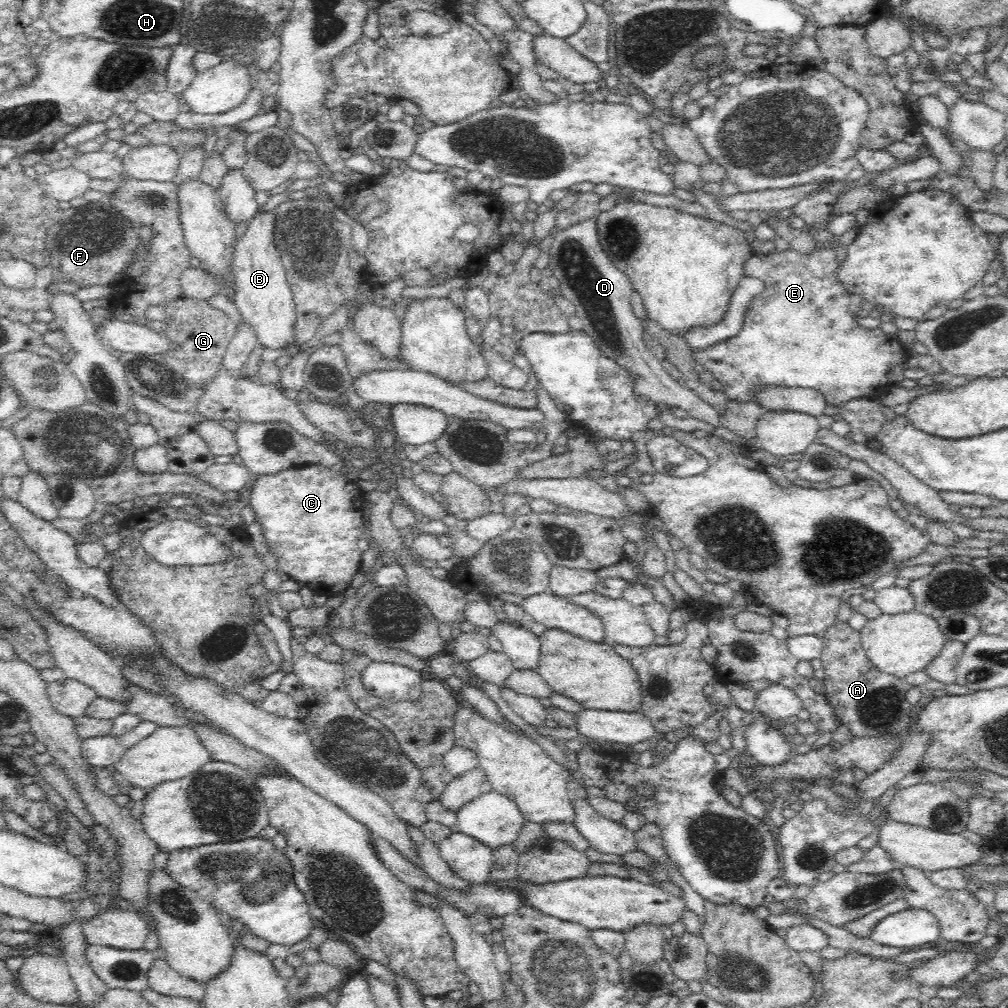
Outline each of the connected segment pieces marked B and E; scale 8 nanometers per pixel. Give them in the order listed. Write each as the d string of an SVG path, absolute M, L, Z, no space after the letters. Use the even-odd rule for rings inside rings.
M275 209L258 210L252 221L234 247L231 270L235 288L233 302L240 312L242 320L256 329L257 339L265 348L284 348L291 356L299 351L294 342L292 322L294 322L293 292L288 284L279 250L274 241L276 230Z
M825 245L806 254L789 248L768 254L752 254L748 258L744 263L742 276L762 281L762 292L751 298L744 314L742 328L736 336L693 352L696 364L702 364L704 370L712 373L716 381L727 384L723 392L728 400L741 403L757 402L755 394L766 387L819 390L828 404L838 406L856 398L879 397L885 393L885 389L890 386L887 383L887 375L892 368L906 360L909 348L904 346L896 335L892 340L890 334L884 333L881 328L867 329L865 324L861 324L853 313L851 296L836 279L838 266L836 252ZM882 342L888 342L886 350L880 350Z

